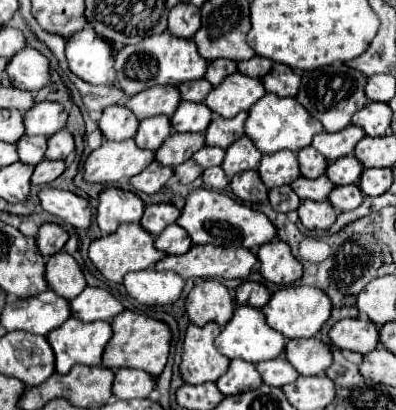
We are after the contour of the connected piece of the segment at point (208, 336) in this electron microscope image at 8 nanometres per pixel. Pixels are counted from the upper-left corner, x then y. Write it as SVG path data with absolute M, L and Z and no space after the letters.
M207 323L205 327L189 325L183 341L183 361L181 377L189 385L215 383L229 367L229 359L217 353L213 341L221 333L217 323Z

